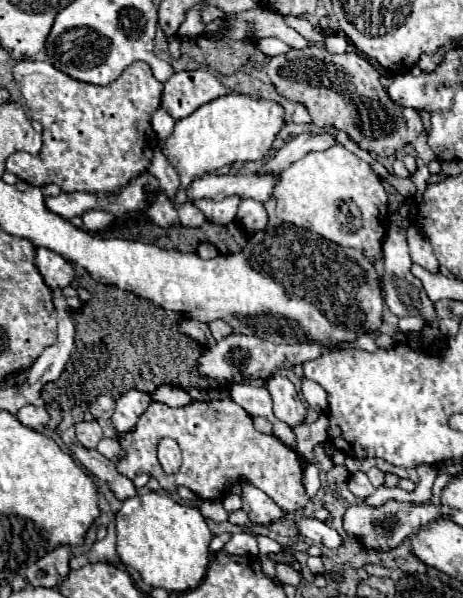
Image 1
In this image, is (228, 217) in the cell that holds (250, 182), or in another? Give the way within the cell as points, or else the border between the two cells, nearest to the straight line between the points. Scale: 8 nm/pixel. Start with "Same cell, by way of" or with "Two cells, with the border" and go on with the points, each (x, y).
Two cells, with the border (192, 202), (201, 198), (209, 199), (212, 201), (222, 201), (222, 199), (225, 199), (226, 197), (231, 197), (232, 195), (241, 198)

